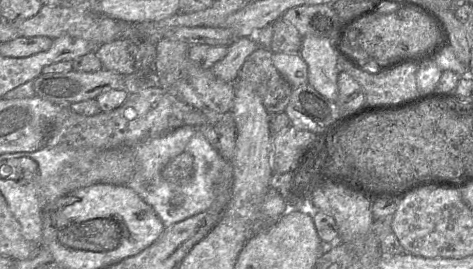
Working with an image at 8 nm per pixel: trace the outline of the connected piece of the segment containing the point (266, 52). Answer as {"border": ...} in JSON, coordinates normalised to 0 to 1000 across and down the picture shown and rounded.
{"border":[[[548,175],[522,216],[501,301],[518,305],[535,327],[567,420],[603,413],[617,320],[579,245],[569,178]]]}

